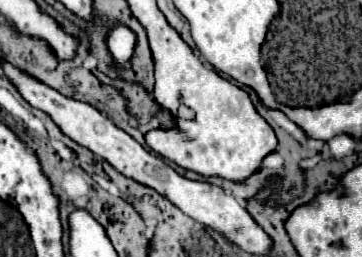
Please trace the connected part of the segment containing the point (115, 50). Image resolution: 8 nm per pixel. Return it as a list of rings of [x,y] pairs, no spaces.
[[[117,25],[109,35],[107,35],[107,47],[113,55],[113,61],[117,67],[129,67],[129,57],[135,47],[135,35],[127,29]]]

